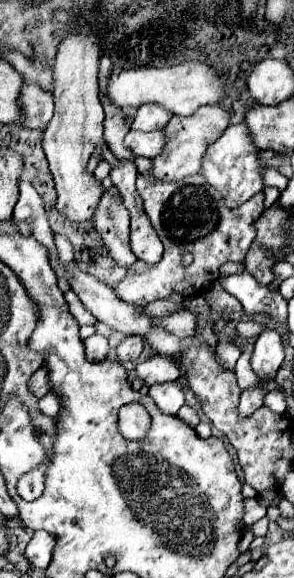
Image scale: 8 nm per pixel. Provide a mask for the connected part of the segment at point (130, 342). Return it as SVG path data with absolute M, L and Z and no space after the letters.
M129 336L125 338L119 346L117 346L117 356L119 356L119 362L127 362L127 360L137 360L139 354L143 350L143 338L139 336Z

